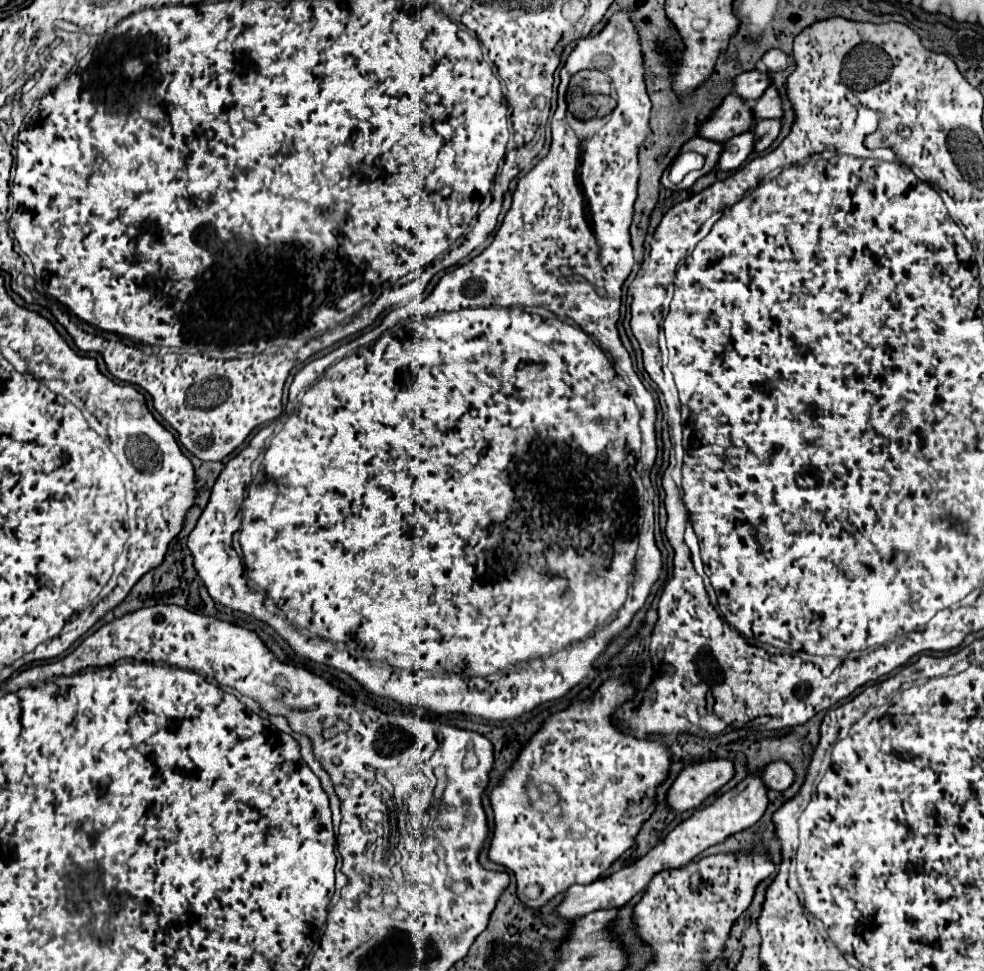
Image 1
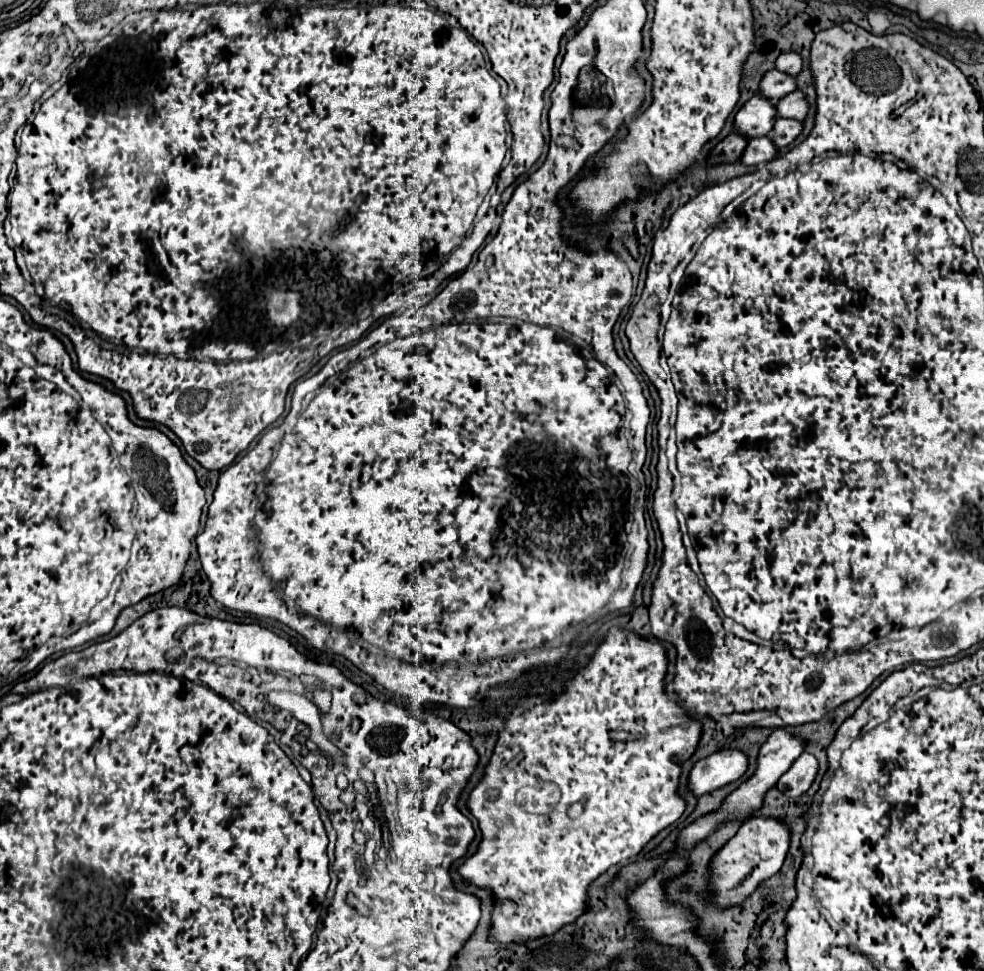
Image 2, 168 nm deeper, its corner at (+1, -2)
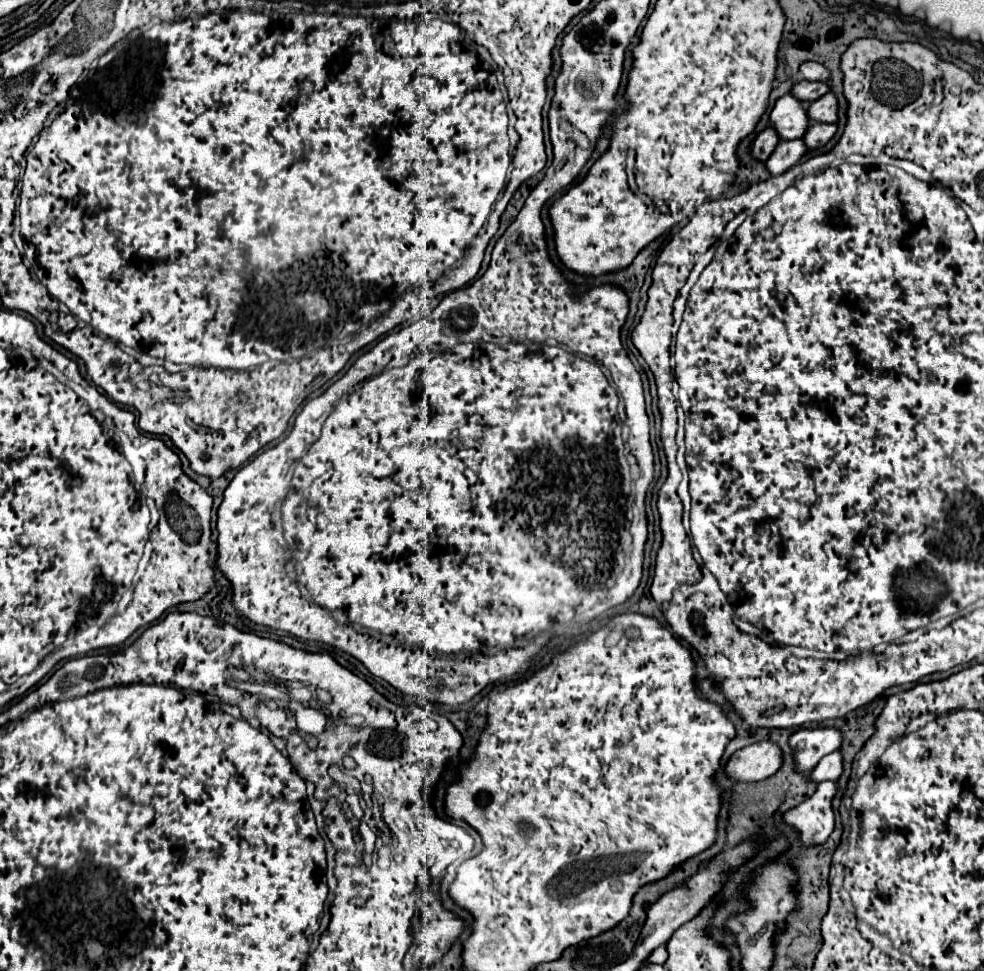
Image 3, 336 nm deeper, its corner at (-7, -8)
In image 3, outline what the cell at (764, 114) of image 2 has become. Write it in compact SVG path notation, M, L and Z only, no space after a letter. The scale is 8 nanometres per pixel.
M792 94L778 98L770 114L776 114L776 132L778 136L782 136L782 140L802 138L810 124L802 102L796 100Z

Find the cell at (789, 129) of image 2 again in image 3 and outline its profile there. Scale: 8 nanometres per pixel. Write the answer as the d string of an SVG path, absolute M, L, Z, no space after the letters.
M812 122L810 128L806 130L806 136L802 138L802 142L814 150L814 148L820 148L824 146L836 132L836 124L820 124L820 122Z

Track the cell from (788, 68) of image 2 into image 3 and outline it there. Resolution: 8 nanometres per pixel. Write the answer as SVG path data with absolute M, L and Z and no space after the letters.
M804 62L804 64L800 64L800 74L806 78L806 80L828 80L828 76L830 76L830 72L822 66L822 64L818 64L818 62Z

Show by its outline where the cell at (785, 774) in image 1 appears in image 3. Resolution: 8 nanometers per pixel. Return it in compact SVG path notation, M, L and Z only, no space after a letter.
M832 752L828 756L824 756L816 766L814 770L810 772L810 782L814 784L820 784L820 782L826 782L826 780L838 780L838 776L842 774L842 756L840 752Z

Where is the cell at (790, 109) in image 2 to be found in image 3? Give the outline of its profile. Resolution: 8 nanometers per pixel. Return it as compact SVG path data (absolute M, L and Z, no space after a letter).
M832 92L826 96L820 96L820 100L814 100L810 106L810 120L812 122L836 122L836 112L838 112L838 102Z

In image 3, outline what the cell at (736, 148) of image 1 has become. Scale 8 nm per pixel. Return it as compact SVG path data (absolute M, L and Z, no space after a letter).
M788 140L778 144L778 148L774 150L774 154L770 154L770 160L766 160L766 168L772 176L786 172L788 168L792 168L794 164L798 164L798 160L802 158L802 154L808 148L804 146L802 140Z

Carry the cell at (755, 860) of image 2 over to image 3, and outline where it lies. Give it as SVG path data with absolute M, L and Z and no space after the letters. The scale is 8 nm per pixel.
M822 782L808 800L782 814L782 824L796 830L802 846L818 846L834 830L834 812L830 806L834 794L836 782Z

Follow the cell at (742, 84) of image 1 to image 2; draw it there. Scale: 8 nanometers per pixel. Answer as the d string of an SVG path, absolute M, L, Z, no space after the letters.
M770 70L762 82L760 82L760 92L766 94L766 98L778 102L780 98L784 98L786 94L794 92L798 86L796 86L796 78L790 76L790 74L784 74L784 72L778 72L778 70Z

